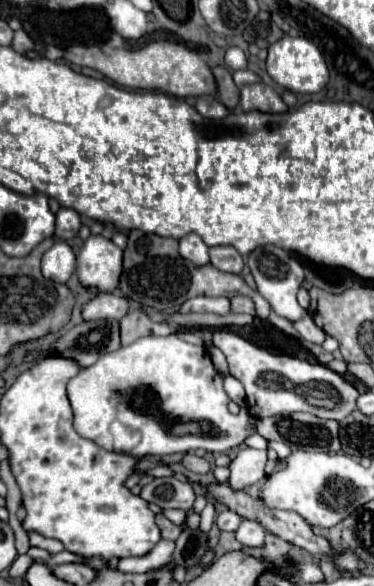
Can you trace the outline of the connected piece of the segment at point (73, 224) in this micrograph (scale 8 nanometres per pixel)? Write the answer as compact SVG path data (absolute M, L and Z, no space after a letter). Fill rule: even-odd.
M60 208L56 212L56 232L54 236L60 240L70 240L80 230L80 216L72 208Z

